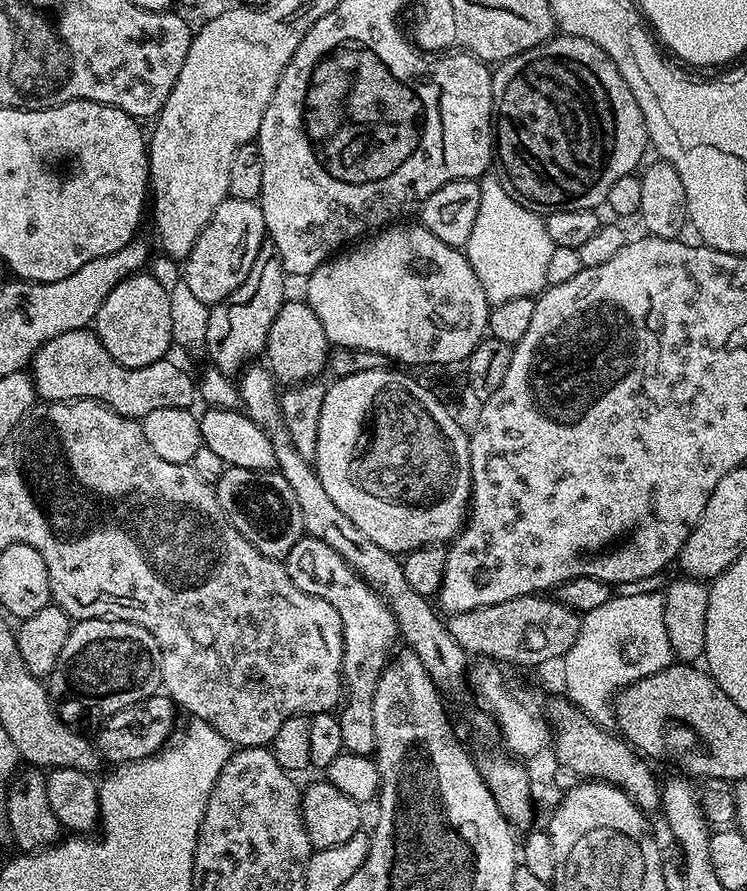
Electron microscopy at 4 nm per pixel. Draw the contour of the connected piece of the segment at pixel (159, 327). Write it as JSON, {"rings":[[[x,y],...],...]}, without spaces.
{"rings":[[[141,270],[134,276],[128,276],[100,304],[94,317],[94,331],[104,347],[104,354],[113,364],[121,368],[141,368],[150,366],[154,362],[165,359],[169,355],[168,347],[173,347],[170,320],[170,302],[168,301],[169,289],[159,284],[152,276],[147,276],[147,271]]]}

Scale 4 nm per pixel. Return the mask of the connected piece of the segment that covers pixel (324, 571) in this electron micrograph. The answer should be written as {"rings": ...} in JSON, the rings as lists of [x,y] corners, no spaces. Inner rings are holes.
{"rings":[[[307,534],[301,536],[282,563],[290,574],[290,582],[298,586],[298,590],[330,602],[330,606],[338,610],[340,633],[344,639],[344,652],[340,656],[343,696],[338,708],[344,751],[372,756],[376,750],[374,690],[378,678],[393,659],[395,644],[398,644],[392,607],[344,561],[334,546],[326,546],[326,542],[318,538]]]}

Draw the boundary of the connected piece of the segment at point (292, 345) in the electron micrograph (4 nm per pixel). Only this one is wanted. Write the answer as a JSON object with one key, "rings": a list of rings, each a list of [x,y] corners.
{"rings":[[[285,299],[283,306],[274,318],[274,326],[270,326],[268,346],[266,349],[267,367],[273,377],[281,385],[291,386],[305,381],[315,381],[319,372],[328,368],[330,345],[322,330],[322,322],[318,322],[318,314],[303,299]]]}

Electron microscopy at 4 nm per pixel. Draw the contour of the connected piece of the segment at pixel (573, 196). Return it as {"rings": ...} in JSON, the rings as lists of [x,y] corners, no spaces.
{"rings":[[[563,34],[553,35],[551,40],[545,42],[545,44],[539,44],[538,46],[534,46],[530,50],[526,50],[522,54],[518,54],[514,58],[510,58],[509,60],[503,61],[499,65],[500,69],[495,69],[492,72],[492,111],[494,113],[494,152],[498,157],[498,164],[500,160],[500,172],[499,175],[502,177],[502,183],[505,188],[508,189],[509,194],[514,198],[514,202],[518,202],[522,206],[526,206],[527,208],[533,210],[547,210],[548,212],[557,212],[558,210],[586,210],[587,208],[596,210],[601,207],[607,201],[608,195],[610,194],[610,186],[614,186],[614,182],[618,182],[618,178],[622,178],[623,176],[631,176],[633,173],[637,171],[641,167],[640,159],[644,156],[644,151],[649,151],[650,141],[648,138],[648,120],[646,119],[646,115],[644,116],[644,112],[640,107],[642,107],[641,101],[636,100],[634,98],[634,94],[630,90],[630,86],[626,86],[626,82],[622,78],[622,74],[618,70],[618,66],[615,62],[612,61],[611,55],[609,53],[602,51],[598,45],[594,42],[590,42],[586,38],[582,38],[581,36],[565,36]]]}

